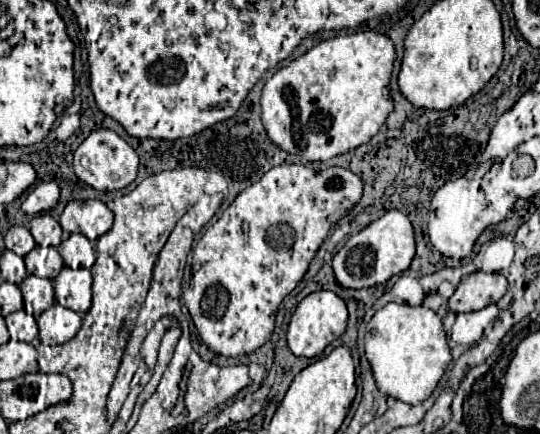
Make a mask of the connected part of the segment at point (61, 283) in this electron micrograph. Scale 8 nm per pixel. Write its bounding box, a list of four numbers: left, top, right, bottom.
[52,267,92,315]

